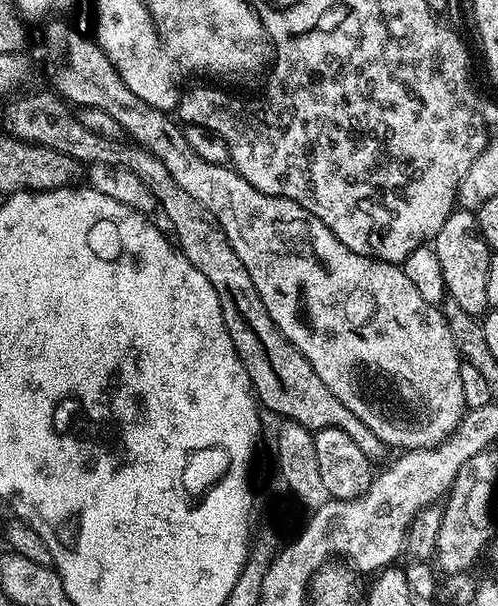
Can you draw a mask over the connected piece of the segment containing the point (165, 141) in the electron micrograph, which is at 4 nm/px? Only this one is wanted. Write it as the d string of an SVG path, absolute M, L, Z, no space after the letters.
M54 20L43 30L42 56L46 59L46 76L48 79L54 80L53 91L79 109L95 108L96 110L104 110L104 114L112 114L112 118L116 118L116 122L120 122L123 133L127 137L130 137L139 147L151 152L160 162L164 162L168 174L172 174L172 179L182 189L188 190L188 194L192 194L192 198L196 198L196 202L200 202L200 206L204 206L204 210L208 210L208 214L212 214L212 218L216 218L216 222L224 230L232 250L236 250L236 258L240 258L240 262L244 262L244 270L248 270L264 306L268 306L268 314L272 318L272 322L276 322L276 326L289 338L292 346L296 346L296 350L300 350L300 354L304 354L304 358L308 358L312 370L316 370L316 374L320 374L320 382L324 382L324 386L328 386L328 390L332 390L332 394L336 394L336 398L340 398L340 402L344 402L344 406L348 406L348 410L352 410L352 414L356 414L356 418L360 418L360 422L364 422L364 426L368 426L368 430L372 430L372 434L376 434L376 438L380 438L383 444L391 449L407 450L431 448L450 436L452 430L462 421L463 412L467 411L464 393L460 387L460 366L464 361L459 356L457 344L449 330L449 322L442 316L441 307L437 304L424 302L424 297L417 292L416 286L412 286L408 274L404 274L404 270L399 265L376 260L372 256L361 256L348 250L348 246L344 246L344 242L340 242L340 238L336 238L336 234L332 234L332 230L328 230L328 226L324 226L324 222L320 222L320 218L308 214L308 210L304 210L304 206L279 196L264 194L251 186L241 174L234 171L233 167L216 165L208 162L205 158L200 158L196 150L190 148L183 125L173 115L161 112L156 106L148 106L148 102L144 102L144 98L136 98L136 94L132 94L132 90L128 90L124 78L120 78L116 66L112 66L112 62L106 57L97 41L89 35L87 36L80 29L73 28L66 20Z

